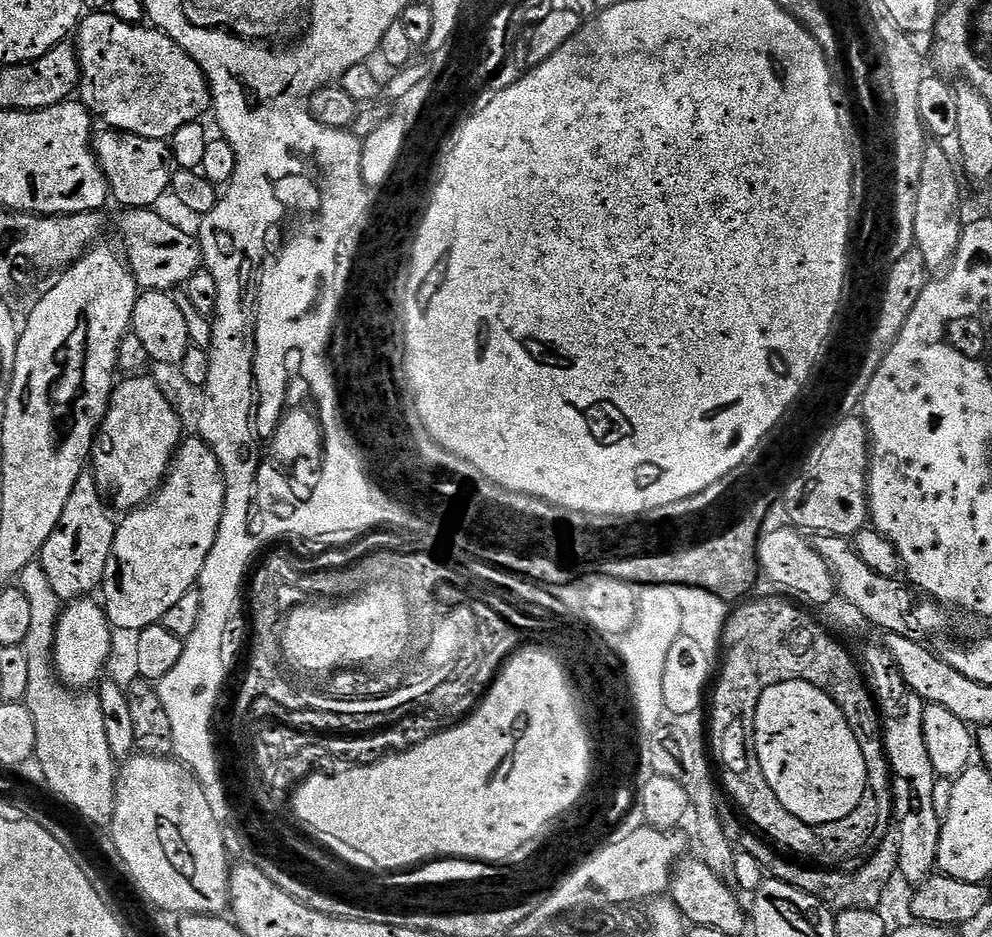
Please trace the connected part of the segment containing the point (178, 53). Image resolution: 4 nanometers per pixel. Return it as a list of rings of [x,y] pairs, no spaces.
[[[92,10],[81,19],[78,27],[74,32],[74,47],[78,53],[80,61],[80,82],[78,85],[78,96],[85,108],[92,113],[97,121],[105,120],[109,129],[117,132],[129,132],[130,134],[138,134],[142,138],[150,138],[151,140],[167,140],[171,141],[172,136],[182,126],[188,123],[194,123],[201,119],[203,112],[206,113],[213,107],[212,92],[208,87],[208,80],[204,76],[204,72],[194,62],[194,58],[190,58],[186,54],[186,50],[182,50],[182,46],[178,46],[164,32],[155,26],[141,26],[140,24],[127,24],[120,21],[118,17],[113,16],[108,10]]]

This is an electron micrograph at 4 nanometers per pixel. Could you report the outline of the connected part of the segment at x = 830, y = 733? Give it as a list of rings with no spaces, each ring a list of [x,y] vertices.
[[[804,681],[779,682],[758,698],[752,738],[770,790],[803,824],[838,822],[869,795],[865,759],[834,698]]]

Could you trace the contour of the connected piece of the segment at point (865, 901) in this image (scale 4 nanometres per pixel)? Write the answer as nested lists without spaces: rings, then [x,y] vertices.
[[[724,800],[717,801],[717,812],[721,820],[721,826],[726,835],[726,840],[739,851],[750,854],[752,858],[765,870],[765,873],[778,881],[786,882],[795,889],[810,894],[815,900],[822,902],[827,908],[835,913],[845,912],[850,909],[874,910],[882,897],[882,890],[892,874],[899,869],[900,847],[895,831],[888,831],[888,834],[881,840],[874,854],[853,873],[824,872],[798,866],[781,856],[771,845],[768,845],[755,831],[752,831],[733,810],[733,807]]]

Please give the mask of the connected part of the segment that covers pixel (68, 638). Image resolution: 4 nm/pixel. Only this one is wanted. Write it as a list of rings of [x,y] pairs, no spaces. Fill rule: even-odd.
[[[92,598],[71,601],[61,611],[56,624],[56,639],[51,654],[54,672],[60,683],[72,690],[88,688],[92,683],[95,685],[101,679],[100,671],[112,652],[112,635],[114,632],[109,625],[108,615],[97,601],[96,604]]]

